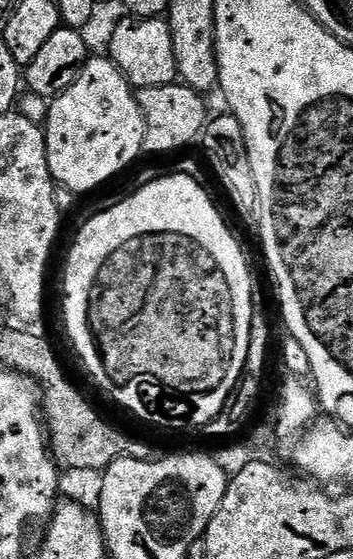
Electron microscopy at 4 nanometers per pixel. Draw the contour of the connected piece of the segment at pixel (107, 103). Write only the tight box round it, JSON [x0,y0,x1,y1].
[45,55,147,195]

